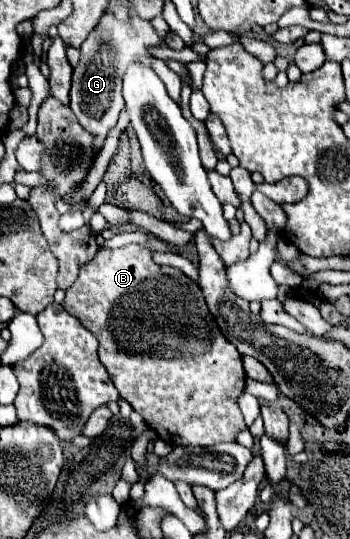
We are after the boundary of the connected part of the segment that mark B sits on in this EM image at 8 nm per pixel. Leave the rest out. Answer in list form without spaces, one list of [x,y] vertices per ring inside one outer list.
[[[141,245],[119,249],[99,249],[93,261],[85,263],[77,281],[67,289],[63,307],[81,321],[99,341],[99,359],[109,371],[119,395],[145,419],[145,423],[169,445],[233,443],[247,429],[237,407],[237,397],[245,389],[241,355],[221,333],[211,317],[203,293],[195,281],[179,269],[153,263]]]

